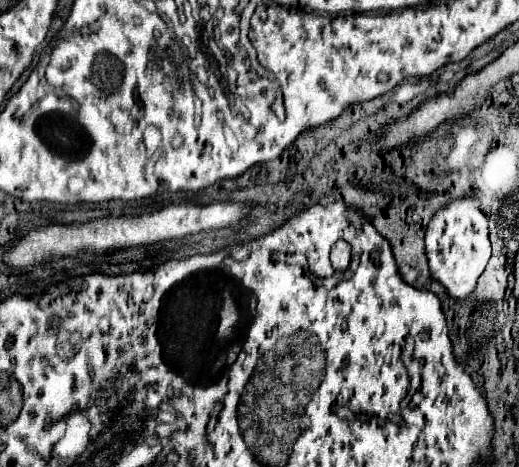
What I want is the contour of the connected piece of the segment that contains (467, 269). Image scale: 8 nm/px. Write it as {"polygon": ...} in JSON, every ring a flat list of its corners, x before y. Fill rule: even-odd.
{"polygon":[[458,198,434,214,426,228,426,256,432,278,438,280,448,290,448,294,466,298,474,290,476,280,490,260,488,220,482,214,476,198]]}

